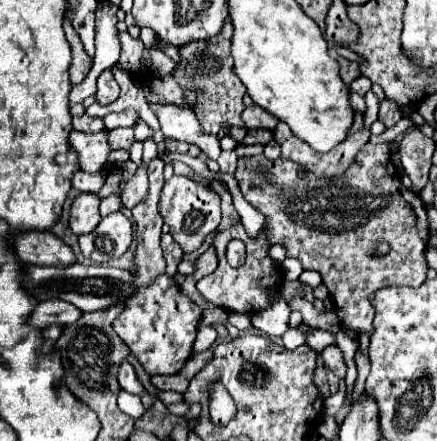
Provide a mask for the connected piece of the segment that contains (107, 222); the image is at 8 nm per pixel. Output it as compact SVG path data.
M123 211L103 217L91 233L79 235L81 253L95 263L107 263L115 257L121 257L131 247L131 241L133 223Z

